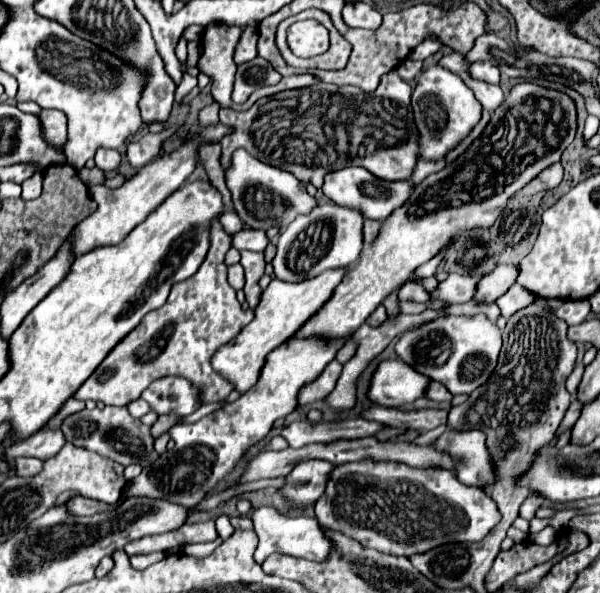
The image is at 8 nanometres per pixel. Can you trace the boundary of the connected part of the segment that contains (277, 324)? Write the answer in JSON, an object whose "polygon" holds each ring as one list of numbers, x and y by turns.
{"polygon":[[330,270,298,284,272,278,268,288,262,292,258,306,254,308,254,320,246,328,242,328,242,332,232,342,222,344,214,352,212,368,230,384,234,384,234,390,238,390,240,394,248,392,256,384,268,352,286,342,314,312,318,312,318,308,322,308,322,304,332,296,334,286,340,284,342,276,344,270]]}

